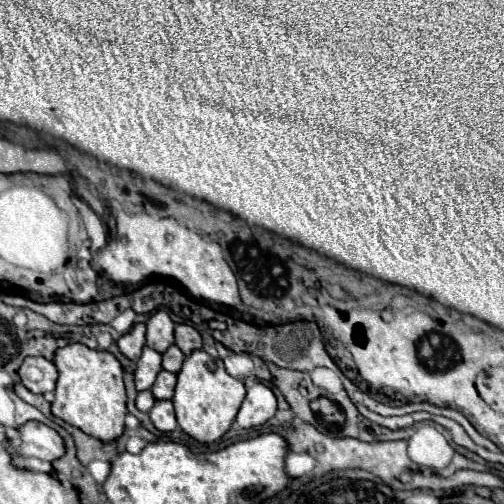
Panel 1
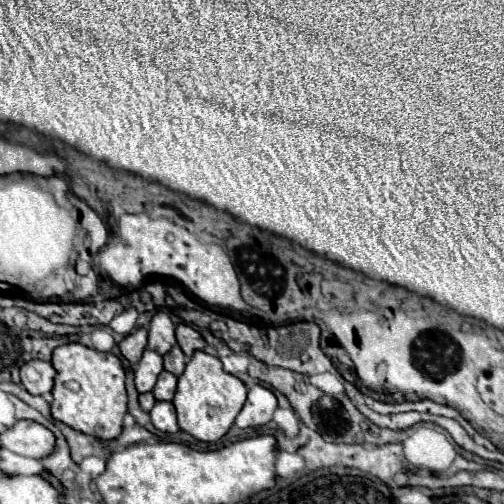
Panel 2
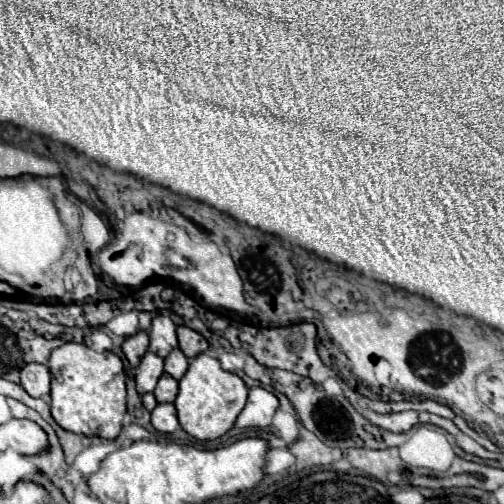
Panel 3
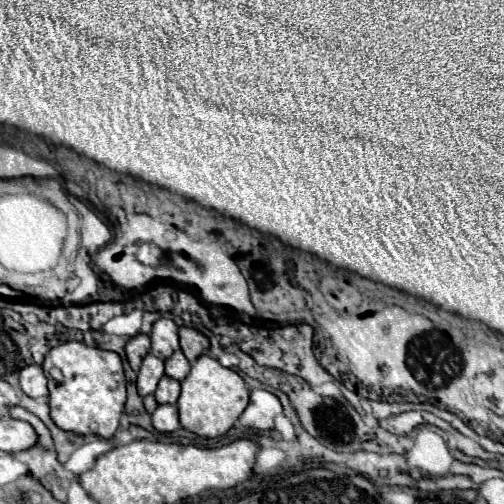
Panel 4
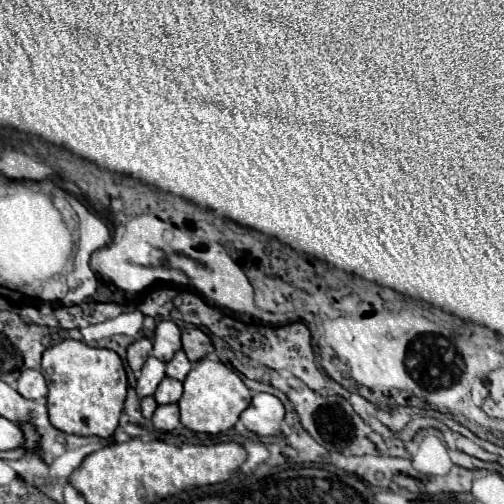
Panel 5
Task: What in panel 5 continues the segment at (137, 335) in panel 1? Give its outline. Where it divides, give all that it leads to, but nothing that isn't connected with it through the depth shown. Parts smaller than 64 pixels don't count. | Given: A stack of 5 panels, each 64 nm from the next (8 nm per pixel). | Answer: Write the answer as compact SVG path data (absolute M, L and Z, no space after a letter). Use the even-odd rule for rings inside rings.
M140 338L128 346L128 364L132 370L140 370L152 352L152 342L148 338Z

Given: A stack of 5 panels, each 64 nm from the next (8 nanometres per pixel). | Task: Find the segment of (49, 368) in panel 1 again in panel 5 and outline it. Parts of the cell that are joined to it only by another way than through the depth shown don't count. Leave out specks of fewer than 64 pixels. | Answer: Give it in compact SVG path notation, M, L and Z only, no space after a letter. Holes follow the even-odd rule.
M24 370L18 378L18 392L30 400L38 400L38 398L46 396L48 388L46 388L46 380L44 380L42 372L40 370Z

